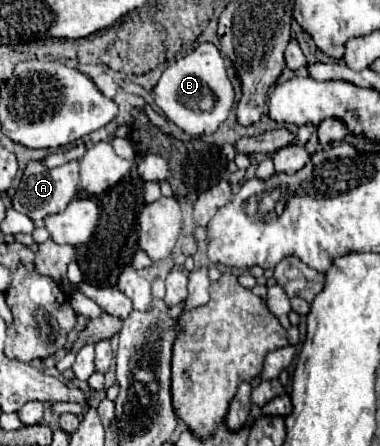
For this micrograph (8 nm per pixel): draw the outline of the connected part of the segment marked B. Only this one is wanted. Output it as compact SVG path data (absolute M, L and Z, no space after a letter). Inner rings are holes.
M202 42L184 58L172 62L160 76L158 84L152 90L154 102L166 114L170 122L182 128L190 136L206 136L218 130L218 126L228 118L234 102L236 92L228 78L224 58L220 50L212 42ZM212 92L212 102L210 102Z

